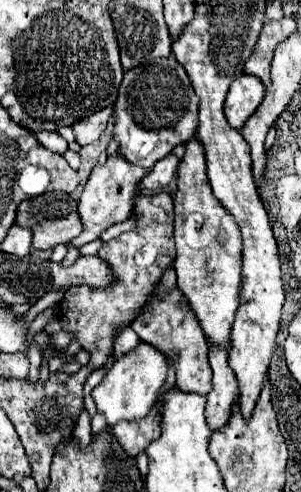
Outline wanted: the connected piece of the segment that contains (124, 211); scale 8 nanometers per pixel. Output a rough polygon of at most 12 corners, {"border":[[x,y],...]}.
{"border":[[119,153],[95,165],[79,199],[83,247],[129,219],[149,171]]}

